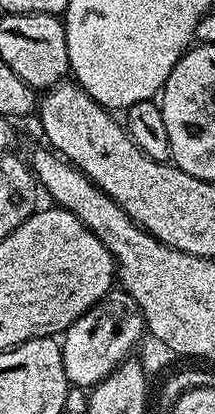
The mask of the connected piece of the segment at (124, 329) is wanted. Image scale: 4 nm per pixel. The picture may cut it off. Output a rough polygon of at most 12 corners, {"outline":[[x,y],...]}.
{"outline":[[109,291],[63,333],[71,386],[93,388],[133,354],[139,304]]}

